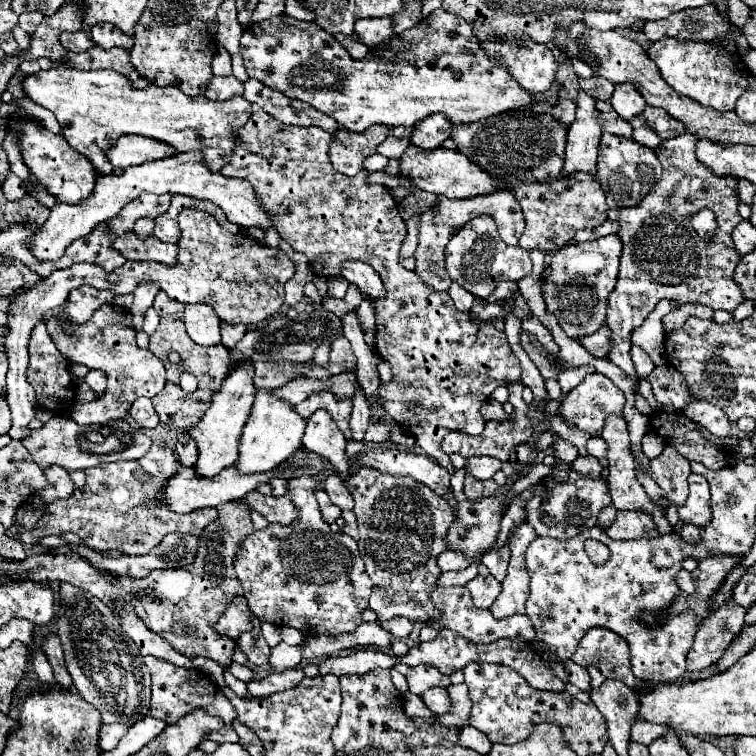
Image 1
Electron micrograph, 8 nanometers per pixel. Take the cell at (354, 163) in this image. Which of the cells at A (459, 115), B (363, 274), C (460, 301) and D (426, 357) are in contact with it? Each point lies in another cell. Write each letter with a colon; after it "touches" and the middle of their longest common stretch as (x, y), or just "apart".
A: touches (366, 128)
B: apart
C: apart
D: touches (335, 167)

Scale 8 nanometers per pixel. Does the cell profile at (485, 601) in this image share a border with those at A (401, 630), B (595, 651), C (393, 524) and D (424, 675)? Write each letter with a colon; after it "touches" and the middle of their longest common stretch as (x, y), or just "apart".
A: apart
B: apart
C: touches (473, 601)
D: apart

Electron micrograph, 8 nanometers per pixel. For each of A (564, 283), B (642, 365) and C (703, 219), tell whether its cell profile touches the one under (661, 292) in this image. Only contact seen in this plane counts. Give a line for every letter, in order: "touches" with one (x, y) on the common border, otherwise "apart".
A: touches (616, 278)
B: touches (632, 363)
C: touches (695, 229)

